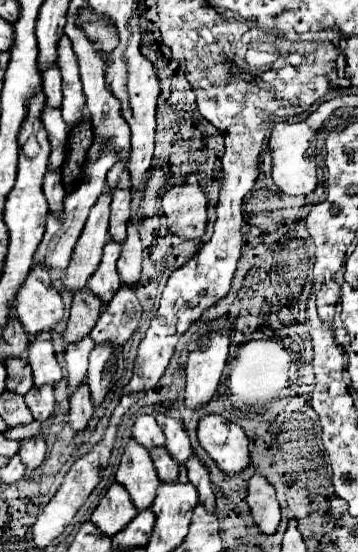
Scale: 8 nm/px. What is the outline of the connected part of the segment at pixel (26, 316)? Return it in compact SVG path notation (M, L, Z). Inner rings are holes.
M34 265L28 281L16 295L16 313L24 331L34 339L42 331L52 329L64 317L64 301L50 283L48 269Z

